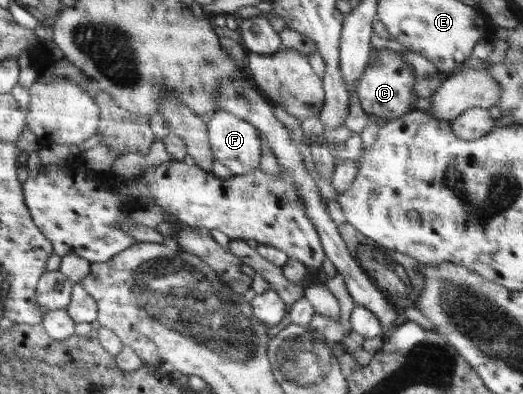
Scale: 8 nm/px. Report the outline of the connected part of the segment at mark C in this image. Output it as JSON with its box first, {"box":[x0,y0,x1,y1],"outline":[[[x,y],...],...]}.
{"box":[357,43,419,124],"outline":[[[376,43],[371,51],[374,62],[368,64],[357,82],[357,94],[362,109],[368,115],[373,115],[375,123],[385,124],[394,121],[415,110],[414,101],[419,97],[415,92],[415,77],[413,69],[403,60],[400,52],[384,48],[381,50]]]}

